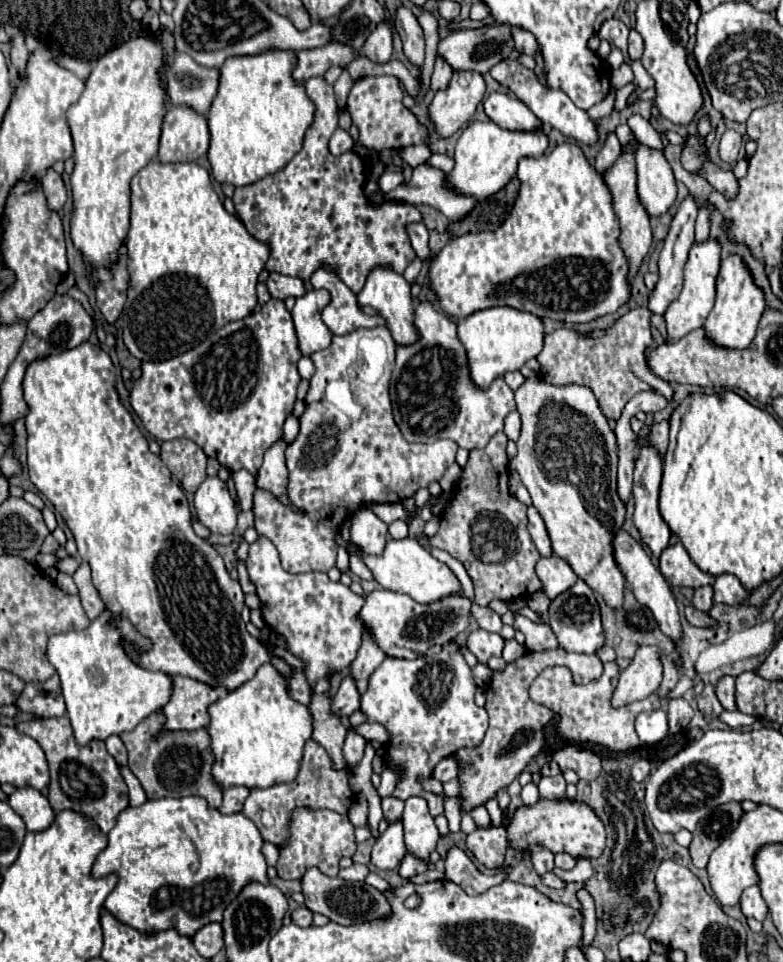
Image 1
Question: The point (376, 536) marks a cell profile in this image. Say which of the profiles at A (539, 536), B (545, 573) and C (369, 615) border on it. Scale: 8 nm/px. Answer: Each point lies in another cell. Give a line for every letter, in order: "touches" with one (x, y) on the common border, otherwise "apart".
A: apart
B: apart
C: apart

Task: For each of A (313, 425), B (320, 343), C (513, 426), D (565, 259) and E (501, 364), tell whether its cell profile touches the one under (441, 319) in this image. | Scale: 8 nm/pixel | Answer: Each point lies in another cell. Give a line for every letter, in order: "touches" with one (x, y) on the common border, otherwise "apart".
A: touches (393, 413)
B: apart
C: touches (505, 417)
D: touches (446, 313)
E: touches (468, 364)

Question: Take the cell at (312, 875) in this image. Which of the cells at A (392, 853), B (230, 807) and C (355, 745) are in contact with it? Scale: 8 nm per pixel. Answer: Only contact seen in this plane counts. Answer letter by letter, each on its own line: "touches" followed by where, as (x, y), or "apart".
A: apart
B: apart
C: apart

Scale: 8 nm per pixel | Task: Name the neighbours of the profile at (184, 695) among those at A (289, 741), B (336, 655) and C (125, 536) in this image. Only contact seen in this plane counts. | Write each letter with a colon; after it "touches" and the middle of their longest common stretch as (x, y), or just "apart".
A: touches (210, 704)
B: apart
C: touches (201, 681)

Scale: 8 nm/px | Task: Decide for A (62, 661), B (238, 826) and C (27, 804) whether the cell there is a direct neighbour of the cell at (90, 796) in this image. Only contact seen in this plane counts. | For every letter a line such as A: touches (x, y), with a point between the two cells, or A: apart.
A: touches (74, 734)
B: touches (116, 818)
C: touches (51, 805)

